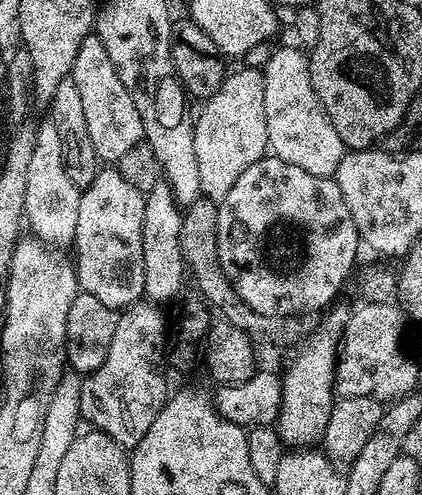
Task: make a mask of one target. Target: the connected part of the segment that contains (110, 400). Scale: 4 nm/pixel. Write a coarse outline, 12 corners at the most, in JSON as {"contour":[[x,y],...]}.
{"contour":[[149,301],[118,318],[107,361],[82,380],[82,418],[129,451],[161,408],[142,395]]}

